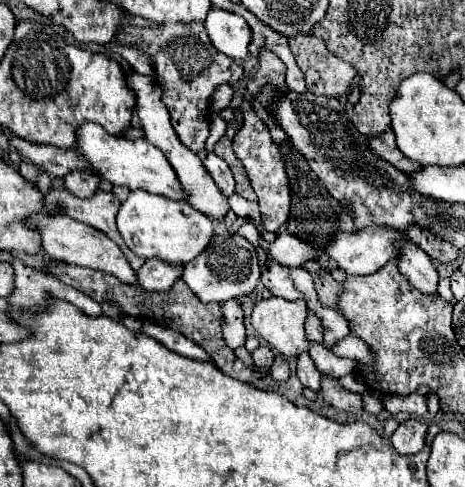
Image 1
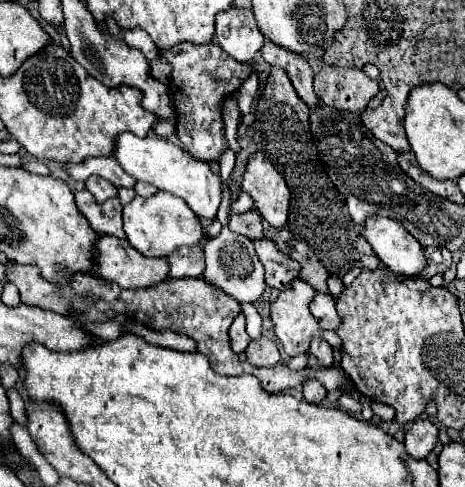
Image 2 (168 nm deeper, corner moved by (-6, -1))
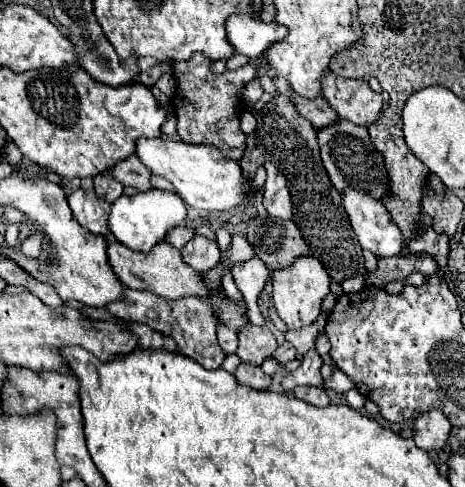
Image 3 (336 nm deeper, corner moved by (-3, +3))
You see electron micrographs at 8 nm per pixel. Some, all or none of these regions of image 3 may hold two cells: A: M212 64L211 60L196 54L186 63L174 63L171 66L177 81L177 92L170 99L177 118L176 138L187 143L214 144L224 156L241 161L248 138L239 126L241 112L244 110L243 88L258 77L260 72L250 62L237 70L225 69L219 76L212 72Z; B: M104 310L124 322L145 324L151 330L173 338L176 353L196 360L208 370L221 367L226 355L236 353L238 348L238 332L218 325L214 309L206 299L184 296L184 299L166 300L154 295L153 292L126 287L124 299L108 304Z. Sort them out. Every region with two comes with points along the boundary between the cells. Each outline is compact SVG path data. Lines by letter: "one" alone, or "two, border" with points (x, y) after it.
A: one
B: two, border (217, 324), (215, 337), (221, 350), (226, 354)

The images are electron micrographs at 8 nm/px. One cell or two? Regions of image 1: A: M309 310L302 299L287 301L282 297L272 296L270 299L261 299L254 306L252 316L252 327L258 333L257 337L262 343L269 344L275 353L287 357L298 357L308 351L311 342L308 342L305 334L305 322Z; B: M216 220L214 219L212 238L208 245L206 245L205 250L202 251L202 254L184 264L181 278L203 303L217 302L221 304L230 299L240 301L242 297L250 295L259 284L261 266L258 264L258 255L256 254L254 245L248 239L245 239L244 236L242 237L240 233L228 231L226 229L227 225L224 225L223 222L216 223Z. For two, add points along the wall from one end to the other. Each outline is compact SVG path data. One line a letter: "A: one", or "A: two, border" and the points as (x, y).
A: one
B: one

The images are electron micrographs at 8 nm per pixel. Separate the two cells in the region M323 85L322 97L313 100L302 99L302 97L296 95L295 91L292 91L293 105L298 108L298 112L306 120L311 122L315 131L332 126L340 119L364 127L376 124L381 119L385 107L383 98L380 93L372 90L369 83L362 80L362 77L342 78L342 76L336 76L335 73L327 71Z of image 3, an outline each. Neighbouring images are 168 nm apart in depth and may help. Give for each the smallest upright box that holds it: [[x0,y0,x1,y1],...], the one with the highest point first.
[[322,71,385,127],[292,91,340,131]]

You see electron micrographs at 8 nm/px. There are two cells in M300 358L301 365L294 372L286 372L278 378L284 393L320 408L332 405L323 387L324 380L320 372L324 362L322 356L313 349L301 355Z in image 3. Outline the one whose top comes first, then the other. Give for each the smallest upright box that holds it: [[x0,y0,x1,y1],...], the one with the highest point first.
[[279,350,324,397],[293,387,332,408]]

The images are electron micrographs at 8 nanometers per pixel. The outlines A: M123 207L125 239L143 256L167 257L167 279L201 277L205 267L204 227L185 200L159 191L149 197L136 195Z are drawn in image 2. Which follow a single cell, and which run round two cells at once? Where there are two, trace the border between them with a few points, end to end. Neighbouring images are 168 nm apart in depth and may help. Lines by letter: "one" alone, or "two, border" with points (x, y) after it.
A: two, border (201, 244), (195, 243), (191, 246), (180, 246), (166, 256)

